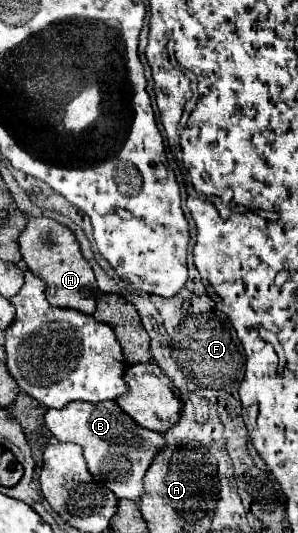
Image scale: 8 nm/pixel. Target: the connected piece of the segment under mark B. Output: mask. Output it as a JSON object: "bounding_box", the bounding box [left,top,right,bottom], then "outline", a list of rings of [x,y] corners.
{"bounding_box":[44,401,166,499],"outline":[[[74,401],[64,409],[48,409],[44,415],[44,423],[58,441],[78,443],[84,451],[84,459],[92,477],[98,483],[106,485],[120,499],[140,499],[140,493],[144,491],[142,477],[148,471],[154,453],[158,453],[166,445],[162,435],[134,425],[134,421],[124,411],[116,409],[114,401]]]}

